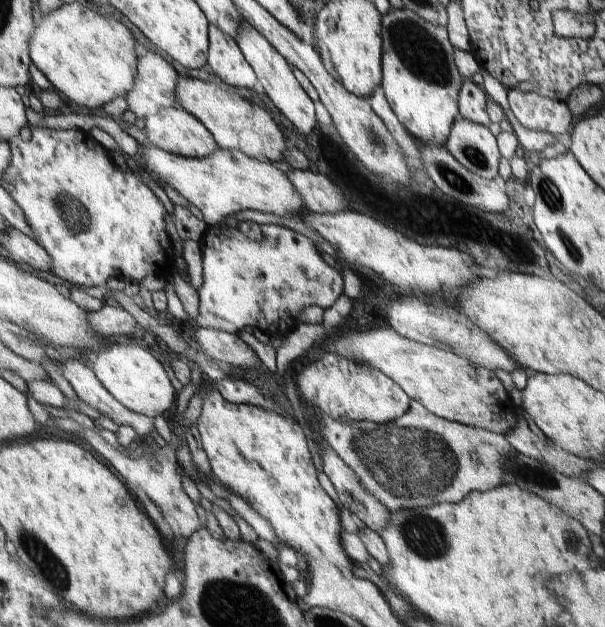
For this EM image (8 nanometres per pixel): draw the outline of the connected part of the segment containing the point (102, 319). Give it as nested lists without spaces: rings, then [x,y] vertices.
[[[109,304],[105,306],[105,310],[99,312],[85,312],[85,320],[91,326],[91,330],[95,330],[99,336],[127,336],[131,332],[133,326],[137,326],[137,322],[129,316],[127,310]]]

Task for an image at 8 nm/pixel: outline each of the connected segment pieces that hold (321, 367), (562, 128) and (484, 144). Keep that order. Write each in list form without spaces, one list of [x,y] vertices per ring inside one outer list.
[[[329,352],[299,372],[299,392],[303,396],[301,400],[315,404],[319,412],[335,420],[351,422],[387,424],[389,420],[401,418],[411,402],[411,398],[383,372]]]
[[[507,90],[505,100],[515,120],[533,132],[547,132],[557,136],[557,134],[569,132],[575,122],[565,102],[543,98],[535,92]]]
[[[455,118],[445,148],[471,174],[475,172],[487,180],[499,180],[497,162],[501,152],[497,138],[487,130],[487,126]]]

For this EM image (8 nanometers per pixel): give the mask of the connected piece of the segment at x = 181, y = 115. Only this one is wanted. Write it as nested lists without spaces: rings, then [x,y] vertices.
[[[179,106],[161,108],[155,116],[143,118],[149,144],[185,158],[205,158],[217,150],[213,134]]]

